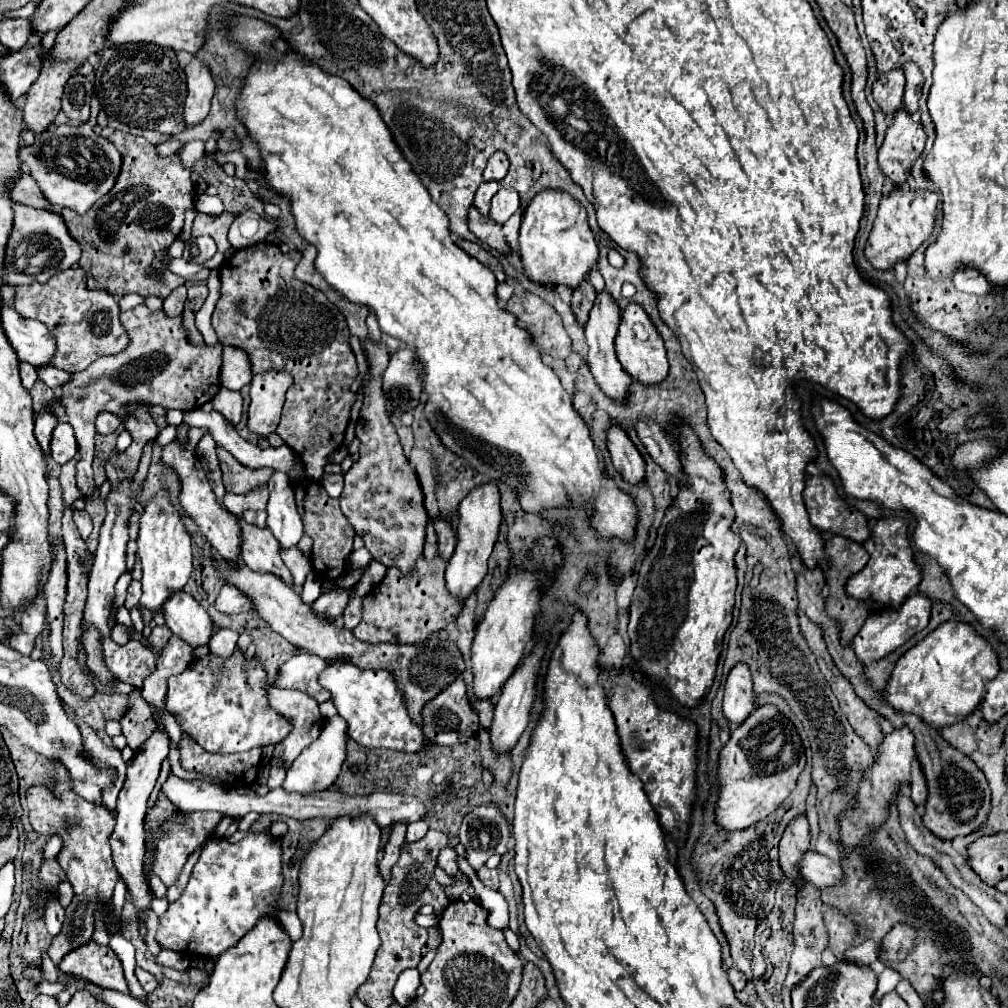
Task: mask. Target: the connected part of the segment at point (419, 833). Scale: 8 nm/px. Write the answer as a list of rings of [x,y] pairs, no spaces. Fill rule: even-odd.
[[[424,820],[412,822],[408,824],[408,834],[406,834],[406,842],[416,842],[420,838],[424,838],[424,834],[428,832],[428,824]]]

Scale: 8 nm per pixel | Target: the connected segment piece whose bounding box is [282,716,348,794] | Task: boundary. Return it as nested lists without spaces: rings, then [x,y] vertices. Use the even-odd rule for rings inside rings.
[[[342,716],[326,720],[320,736],[308,748],[304,748],[304,752],[286,770],[286,780],[282,788],[286,792],[300,792],[300,794],[316,794],[328,790],[336,782],[336,776],[340,774],[340,768],[344,764],[346,742],[348,742],[348,722],[342,720]]]

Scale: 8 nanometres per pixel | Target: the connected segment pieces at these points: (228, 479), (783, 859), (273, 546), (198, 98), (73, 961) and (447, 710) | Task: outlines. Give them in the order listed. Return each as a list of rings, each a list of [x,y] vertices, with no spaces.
[[[218,448],[218,458],[220,458],[220,468],[224,472],[224,486],[228,492],[252,492],[258,490],[262,486],[268,484],[270,476],[274,474],[272,468],[244,468],[244,464],[240,464],[230,452],[226,452],[224,448]]]
[[[806,814],[792,818],[792,822],[788,824],[788,828],[782,834],[780,840],[780,866],[786,872],[788,878],[800,882],[802,876],[796,872],[798,862],[802,858],[802,854],[810,848],[810,828],[808,828],[808,820]]]
[[[240,518],[240,540],[240,558],[246,562],[248,568],[276,574],[288,586],[292,584],[290,570],[284,566],[284,560],[280,560],[280,544],[268,528],[248,524],[244,522],[244,518]]]
[[[196,58],[186,66],[184,72],[186,72],[186,82],[188,82],[184,122],[186,126],[198,126],[210,112],[210,100],[214,96],[216,84],[210,76],[210,70]]]
[[[94,940],[66,954],[58,968],[62,974],[86,978],[96,986],[118,992],[130,992],[120,958],[110,946],[100,946]]]
[[[454,680],[422,708],[424,738],[438,746],[454,746],[478,730],[478,716],[472,712],[462,680]]]

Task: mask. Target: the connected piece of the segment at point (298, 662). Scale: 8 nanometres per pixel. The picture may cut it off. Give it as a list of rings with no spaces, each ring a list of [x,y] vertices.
[[[300,652],[280,666],[274,686],[306,692],[316,702],[330,700],[330,692],[318,684],[318,674],[324,666],[326,666],[326,662],[320,656]]]

